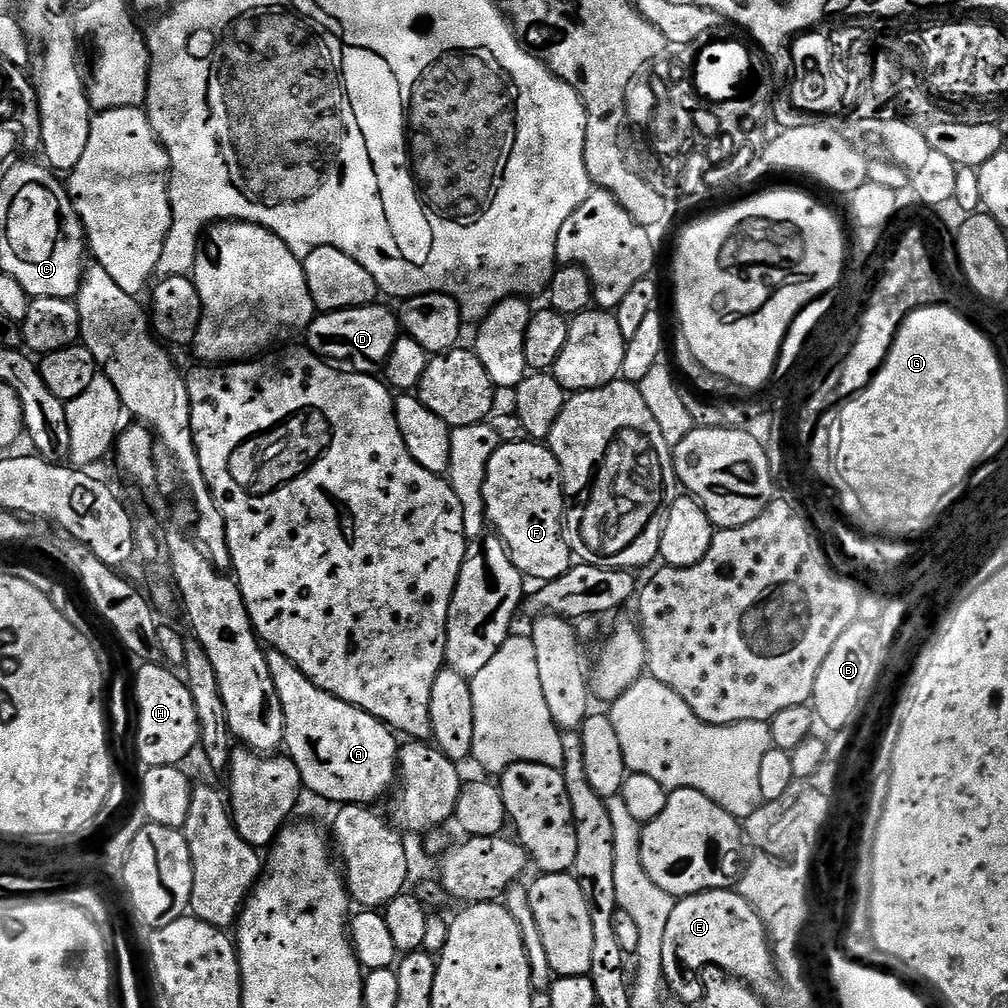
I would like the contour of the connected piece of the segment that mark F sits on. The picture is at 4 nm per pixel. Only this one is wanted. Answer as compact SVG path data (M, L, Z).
M531 438L501 442L486 466L482 495L487 523L508 548L514 566L529 581L553 580L574 563L566 539L566 493L558 458L547 443Z

